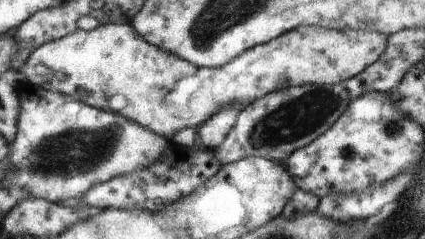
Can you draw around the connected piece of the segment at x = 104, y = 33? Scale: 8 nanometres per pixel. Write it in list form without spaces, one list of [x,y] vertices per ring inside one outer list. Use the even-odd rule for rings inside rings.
[[[110,22],[85,32],[76,29],[62,39],[43,43],[25,61],[22,73],[32,87],[58,92],[80,103],[116,112],[133,122],[147,127],[155,134],[170,141],[181,129],[198,129],[207,119],[226,106],[239,106],[242,111],[247,105],[262,99],[272,91],[306,85],[333,86],[358,75],[372,65],[385,52],[387,35],[370,30],[347,29],[327,30],[320,26],[300,26],[279,35],[271,42],[251,47],[234,57],[222,67],[196,67],[174,54],[148,43],[130,23]]]

